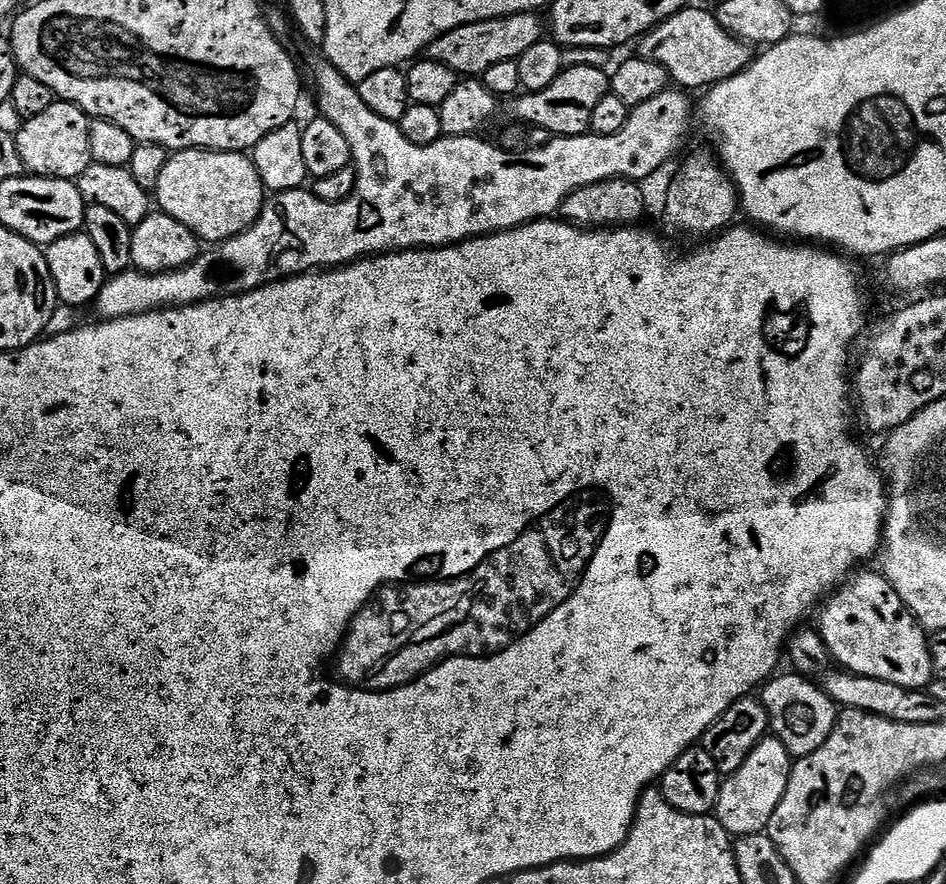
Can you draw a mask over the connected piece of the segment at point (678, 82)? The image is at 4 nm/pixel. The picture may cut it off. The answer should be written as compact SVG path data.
M689 6L662 21L657 28L645 32L638 41L639 59L658 62L668 71L669 81L684 90L707 90L714 84L729 80L748 69L754 52L736 36L729 34L718 22L715 11Z

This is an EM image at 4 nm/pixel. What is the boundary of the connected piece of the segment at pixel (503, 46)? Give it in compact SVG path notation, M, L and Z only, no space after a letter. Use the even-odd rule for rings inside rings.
M523 12L513 16L503 16L497 20L474 22L466 26L458 26L458 30L450 30L442 34L426 49L427 59L433 64L441 64L456 72L460 78L480 78L484 72L500 62L517 61L530 46L545 39L546 24L539 20L536 12Z

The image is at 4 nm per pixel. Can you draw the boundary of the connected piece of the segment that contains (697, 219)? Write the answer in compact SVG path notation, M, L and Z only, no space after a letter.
M700 152L692 156L676 172L668 193L664 196L664 224L668 227L667 235L672 236L700 236L696 238L712 238L717 234L733 227L732 220L741 211L740 193L736 190L736 184L732 177L724 171L719 159L715 155L707 156Z

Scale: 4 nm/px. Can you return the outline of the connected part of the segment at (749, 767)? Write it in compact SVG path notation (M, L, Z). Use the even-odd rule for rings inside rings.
M765 738L754 746L750 758L721 783L714 815L729 836L759 836L767 829L770 818L774 818L774 810L778 810L778 802L782 802L786 794L793 763L793 757L788 755L780 740Z

